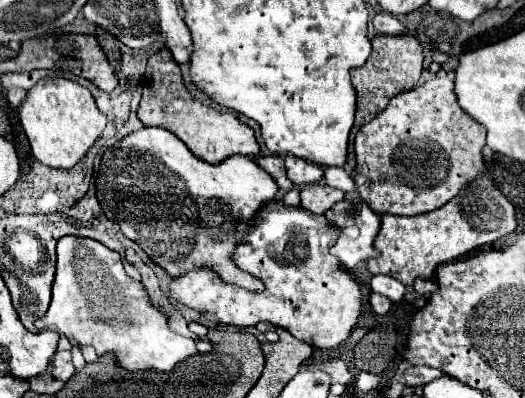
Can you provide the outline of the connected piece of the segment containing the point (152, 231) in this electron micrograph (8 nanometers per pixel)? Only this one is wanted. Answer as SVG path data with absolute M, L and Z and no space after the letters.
M140 128L112 148L108 148L102 156L100 170L96 174L96 196L104 210L104 214L120 224L120 230L126 238L136 242L154 264L164 268L170 278L178 278L190 270L216 270L218 278L224 282L236 284L250 292L262 292L262 280L246 274L238 266L234 266L234 250L242 242L248 232L250 220L254 214L268 202L272 202L278 194L278 186L274 178L262 170L248 156L232 156L222 164L210 166L208 162L196 158L186 144L162 128Z

